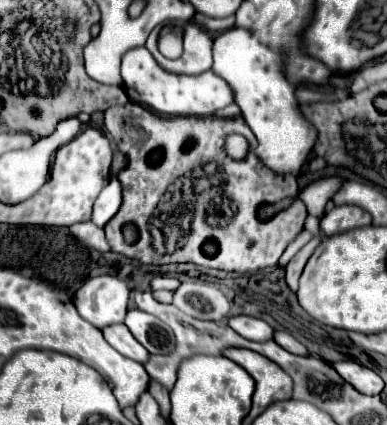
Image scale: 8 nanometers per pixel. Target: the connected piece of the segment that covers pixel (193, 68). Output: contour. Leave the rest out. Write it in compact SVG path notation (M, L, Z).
M184 23L182 31L184 31L184 53L180 59L172 61L166 59L160 51L158 51L158 41L161 26L155 27L147 38L146 48L154 59L158 61L158 65L170 73L184 73L184 75L200 75L204 71L208 71L212 67L212 37L198 27L196 23Z

